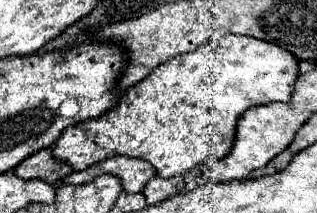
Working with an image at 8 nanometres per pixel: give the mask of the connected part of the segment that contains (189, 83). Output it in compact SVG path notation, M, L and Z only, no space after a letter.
M226 34L218 42L206 42L194 52L174 56L172 60L152 70L148 78L144 78L136 86L130 86L114 110L106 112L96 120L84 120L72 128L66 128L60 134L52 150L54 156L82 172L72 172L64 180L56 182L56 186L60 186L62 182L86 184L100 174L116 174L122 180L124 192L134 194L134 192L142 192L146 182L156 174L162 178L172 178L186 174L188 170L200 166L210 158L224 158L226 154L230 154L234 146L236 124L246 110L258 104L288 102L292 98L292 90L298 78L298 64L300 62L296 62L296 58L288 54L288 50L280 50L280 46L272 46L272 42L264 42L248 36L234 36L234 34Z

